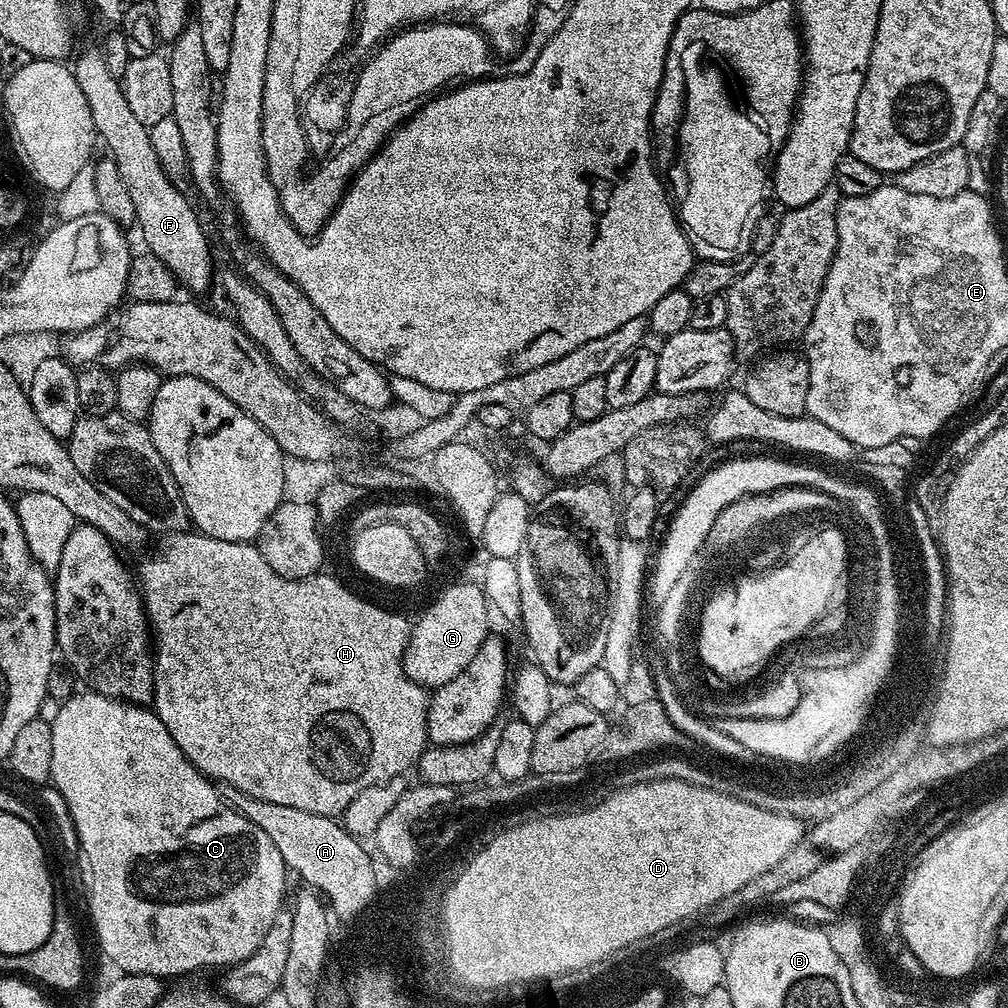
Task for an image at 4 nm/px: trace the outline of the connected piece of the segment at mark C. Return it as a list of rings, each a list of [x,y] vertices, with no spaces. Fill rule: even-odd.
[[[83,691],[61,703],[58,718],[54,718],[51,724],[54,734],[51,783],[65,799],[71,821],[80,827],[80,836],[84,845],[83,864],[86,866],[86,874],[82,877],[82,888],[91,889],[92,898],[92,906],[86,912],[96,927],[101,950],[120,967],[117,969],[121,973],[154,974],[161,978],[184,976],[187,972],[196,972],[199,968],[216,968],[219,964],[231,966],[250,958],[250,954],[254,954],[254,950],[262,946],[266,930],[274,926],[274,914],[278,914],[285,903],[286,869],[282,854],[278,854],[278,846],[270,842],[266,830],[254,826],[250,818],[235,812],[220,797],[217,785],[209,777],[203,776],[186,758],[186,754],[182,754],[182,750],[178,750],[178,742],[170,738],[166,726],[162,726],[162,722],[151,707],[115,700],[103,696],[101,692]]]

